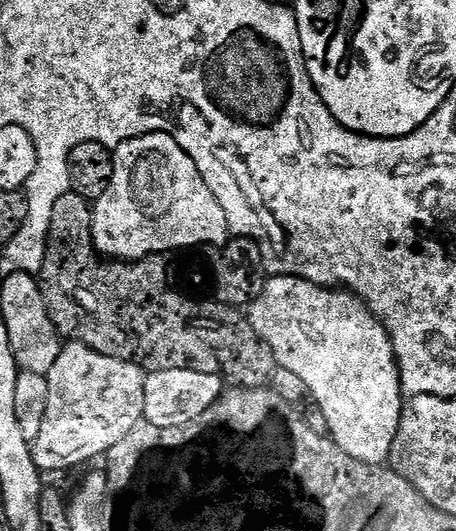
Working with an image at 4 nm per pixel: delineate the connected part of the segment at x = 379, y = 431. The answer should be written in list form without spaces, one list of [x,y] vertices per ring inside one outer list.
[[[274,276],[264,281],[264,289],[262,294],[258,294],[258,298],[252,301],[247,309],[246,315],[252,329],[262,338],[262,342],[266,342],[266,346],[270,346],[270,350],[274,354],[277,365],[281,369],[285,368],[292,376],[297,376],[302,383],[308,387],[310,395],[316,399],[316,404],[320,407],[320,416],[324,419],[327,435],[337,444],[346,454],[350,454],[350,458],[354,458],[363,464],[379,464],[383,465],[388,459],[392,443],[394,442],[394,434],[398,430],[398,422],[402,411],[402,393],[400,390],[400,371],[396,368],[396,355],[392,352],[392,339],[388,336],[388,331],[384,329],[383,324],[369,312],[368,307],[364,305],[364,301],[353,296],[347,290],[337,290],[334,288],[323,288],[321,284],[315,284],[309,280],[303,280],[297,276]]]

